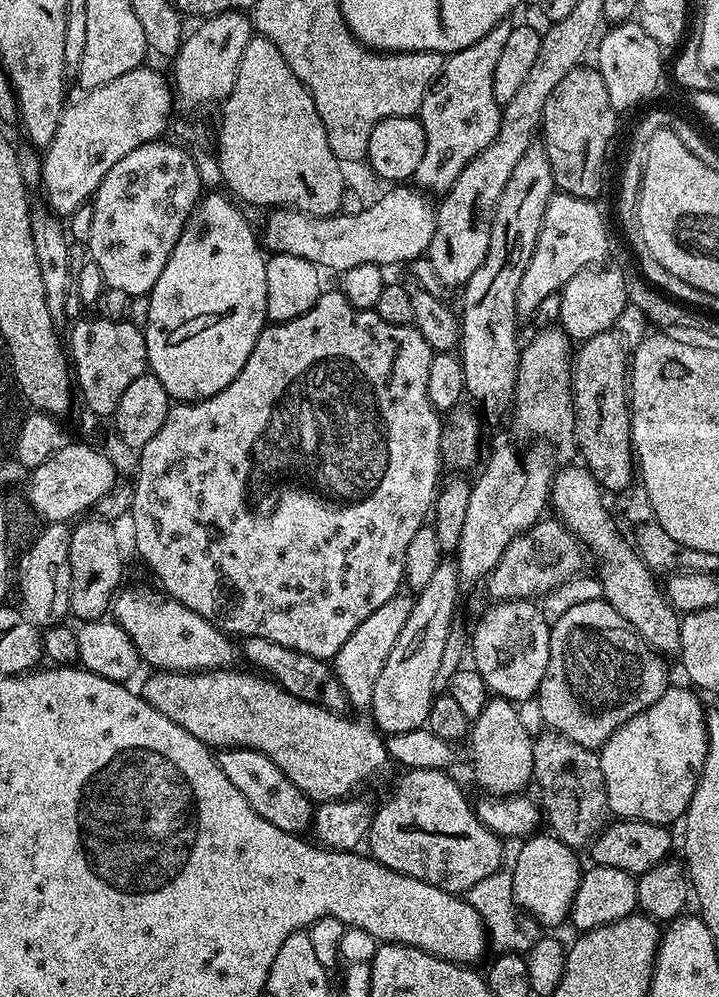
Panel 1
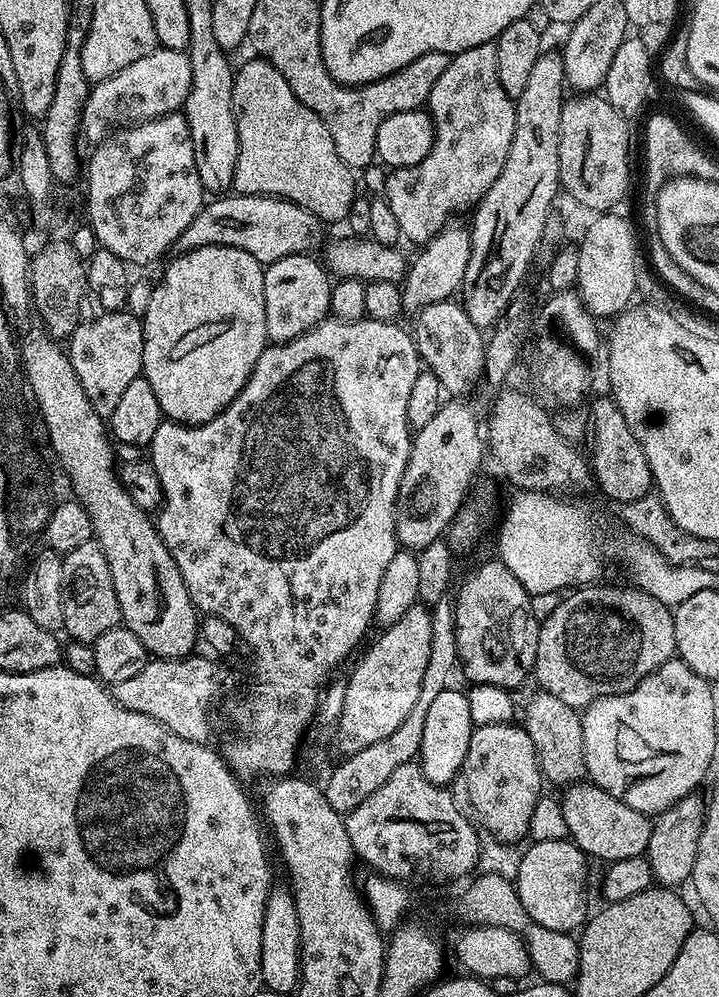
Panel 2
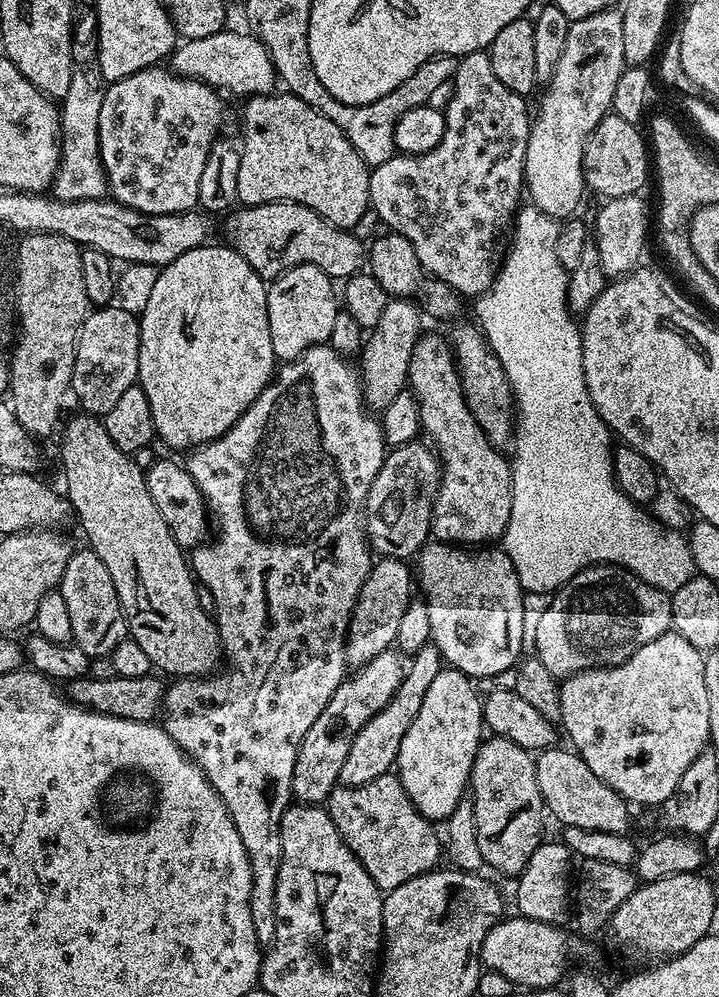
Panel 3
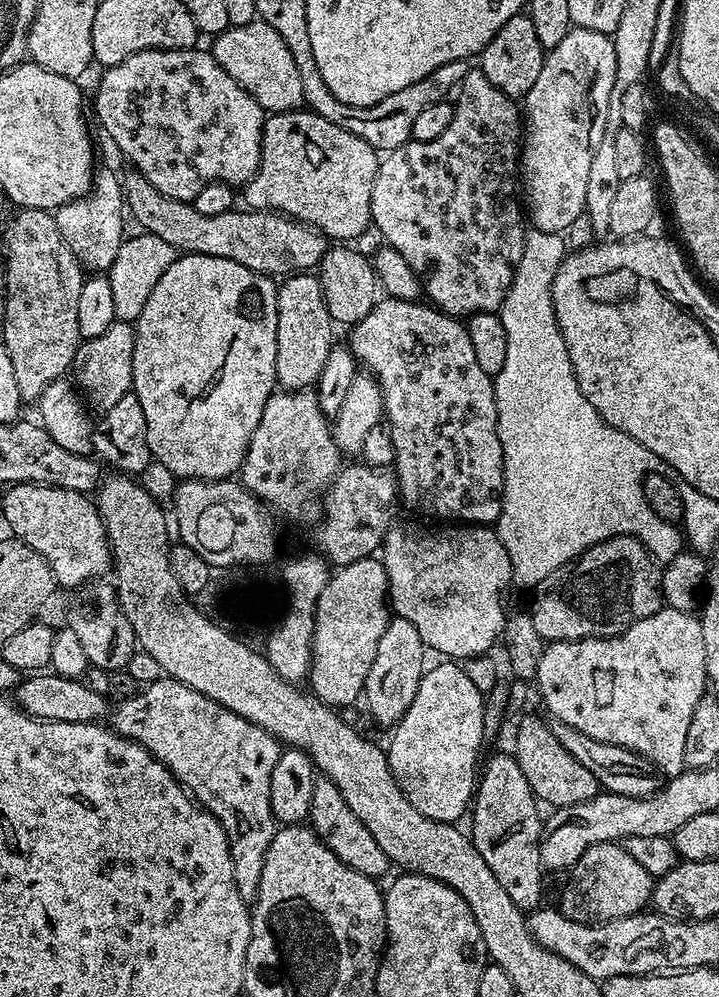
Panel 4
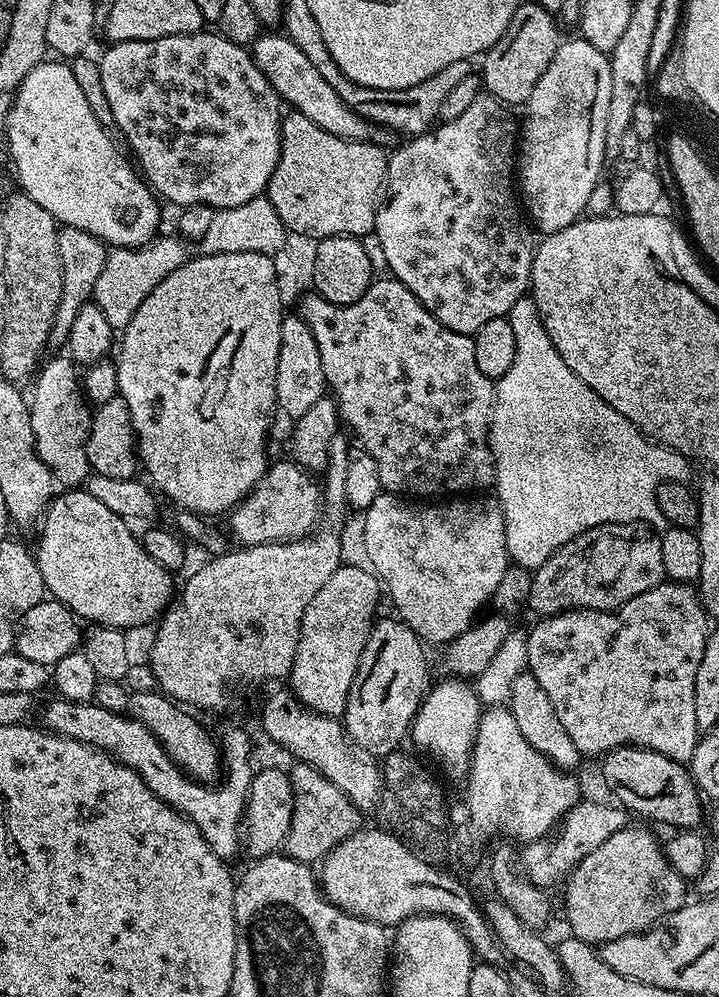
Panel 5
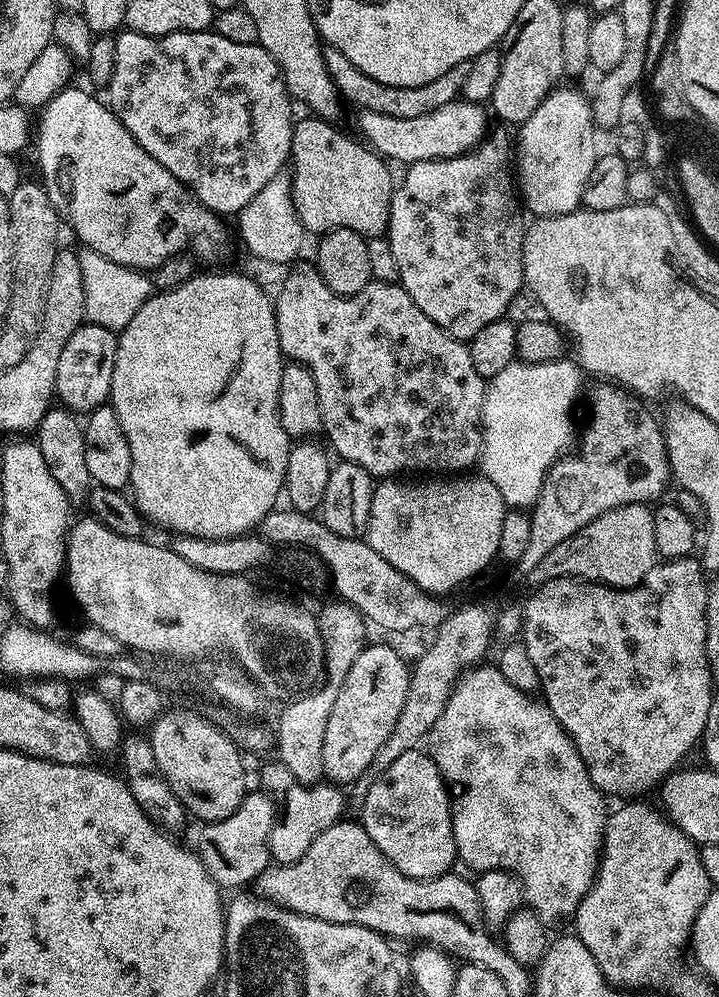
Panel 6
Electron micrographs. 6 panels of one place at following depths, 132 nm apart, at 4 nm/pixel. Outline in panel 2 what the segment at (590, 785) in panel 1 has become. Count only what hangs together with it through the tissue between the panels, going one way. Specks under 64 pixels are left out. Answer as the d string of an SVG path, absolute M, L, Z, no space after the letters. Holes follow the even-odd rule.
M543 690L536 693L524 704L522 726L534 742L536 757L540 763L540 774L545 781L552 784L571 786L585 779L584 747L582 746L581 713L575 708L566 706L566 702L554 698L554 694Z

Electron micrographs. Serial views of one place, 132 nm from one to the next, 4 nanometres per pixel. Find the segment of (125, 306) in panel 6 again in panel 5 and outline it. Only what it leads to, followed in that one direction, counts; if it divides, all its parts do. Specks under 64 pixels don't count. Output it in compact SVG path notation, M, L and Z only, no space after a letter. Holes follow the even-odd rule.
M157 235L152 243L145 244L142 248L113 248L109 251L106 266L102 266L102 274L94 285L92 300L98 310L106 314L106 322L110 322L113 330L123 330L130 318L134 318L134 310L146 302L150 290L154 290L154 286L158 286L166 274L174 274L178 266L189 260L189 245L179 235L171 235Z

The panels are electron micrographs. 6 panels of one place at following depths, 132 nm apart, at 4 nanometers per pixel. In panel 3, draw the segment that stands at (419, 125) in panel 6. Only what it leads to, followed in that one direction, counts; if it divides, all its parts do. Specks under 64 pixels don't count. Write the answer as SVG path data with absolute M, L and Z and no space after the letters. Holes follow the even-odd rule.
M221 30L218 34L210 34L210 38L184 40L170 57L171 71L178 76L189 76L192 80L203 80L205 84L210 84L217 90L229 88L234 95L241 96L241 98L269 95L277 87L278 77L266 46L251 34L243 36L240 32L228 31Z

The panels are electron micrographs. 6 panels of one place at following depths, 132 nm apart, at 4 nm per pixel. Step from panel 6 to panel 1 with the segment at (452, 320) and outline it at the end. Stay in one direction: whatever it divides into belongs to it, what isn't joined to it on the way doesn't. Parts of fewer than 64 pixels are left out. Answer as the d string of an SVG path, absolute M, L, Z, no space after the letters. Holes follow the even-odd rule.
M508 22L494 26L474 46L466 46L466 50L453 52L445 59L440 75L428 88L426 98L422 98L418 113L426 134L426 154L418 162L415 187L429 193L447 192L469 162L494 142L502 115L502 105L494 98L494 70L512 27Z

